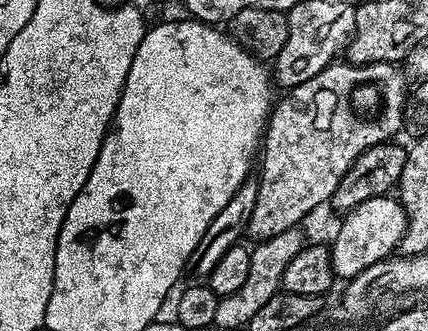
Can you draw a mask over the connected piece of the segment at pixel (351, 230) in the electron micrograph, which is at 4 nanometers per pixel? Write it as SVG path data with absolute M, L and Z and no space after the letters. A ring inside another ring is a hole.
M393 194L367 198L367 202L344 213L342 220L345 221L338 226L337 233L333 236L333 244L328 245L328 250L334 277L341 279L342 276L342 281L345 282L363 274L367 266L375 266L375 262L388 260L394 255L400 249L405 227L409 224L404 206Z

